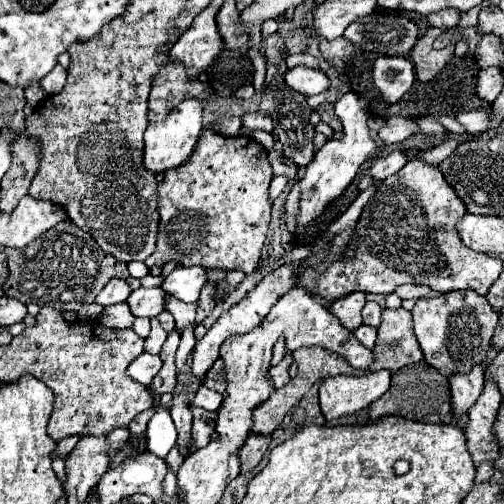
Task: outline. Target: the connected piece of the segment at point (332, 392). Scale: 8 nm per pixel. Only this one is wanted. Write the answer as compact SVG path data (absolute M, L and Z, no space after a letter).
M370 371L366 375L334 375L320 381L320 409L326 421L354 415L366 409L390 387L390 371Z

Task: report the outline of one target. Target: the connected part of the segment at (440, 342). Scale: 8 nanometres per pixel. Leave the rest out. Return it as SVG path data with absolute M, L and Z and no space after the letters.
M470 289L450 291L432 299L418 299L414 309L414 335L424 353L424 361L436 367L442 375L450 377L452 373L462 373L474 363L482 363L490 349L492 333L498 323L498 313L486 301L484 295L478 295Z

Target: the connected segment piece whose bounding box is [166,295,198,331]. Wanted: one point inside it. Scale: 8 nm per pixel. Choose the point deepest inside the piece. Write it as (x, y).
(184, 314)

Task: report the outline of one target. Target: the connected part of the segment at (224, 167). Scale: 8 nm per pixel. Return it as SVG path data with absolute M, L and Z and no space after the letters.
M204 129L194 153L180 167L168 169L158 181L158 241L156 251L144 261L148 269L174 261L178 267L200 265L204 269L220 269L224 273L244 271L250 275L260 261L260 249L266 239L270 223L270 195L272 165L266 149L252 137L224 137L212 129Z

